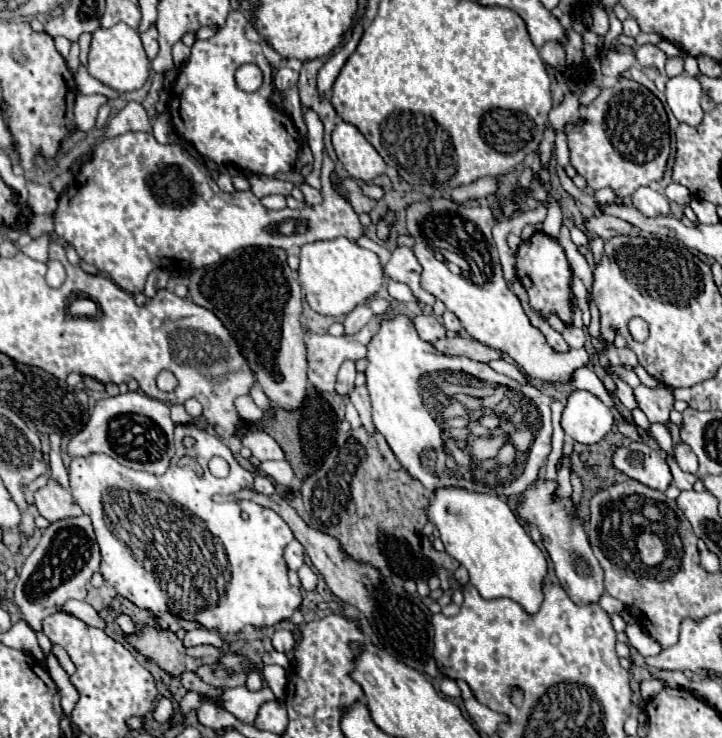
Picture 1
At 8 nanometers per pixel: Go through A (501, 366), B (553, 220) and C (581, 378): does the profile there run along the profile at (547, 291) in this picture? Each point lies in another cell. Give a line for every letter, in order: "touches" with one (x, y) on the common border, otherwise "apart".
A: apart
B: touches (549, 235)
C: apart

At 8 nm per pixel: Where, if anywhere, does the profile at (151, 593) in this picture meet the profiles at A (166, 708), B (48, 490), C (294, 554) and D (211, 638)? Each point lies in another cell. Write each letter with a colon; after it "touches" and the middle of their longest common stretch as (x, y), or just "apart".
A: apart
B: touches (75, 500)
C: touches (283, 557)
D: touches (211, 629)

